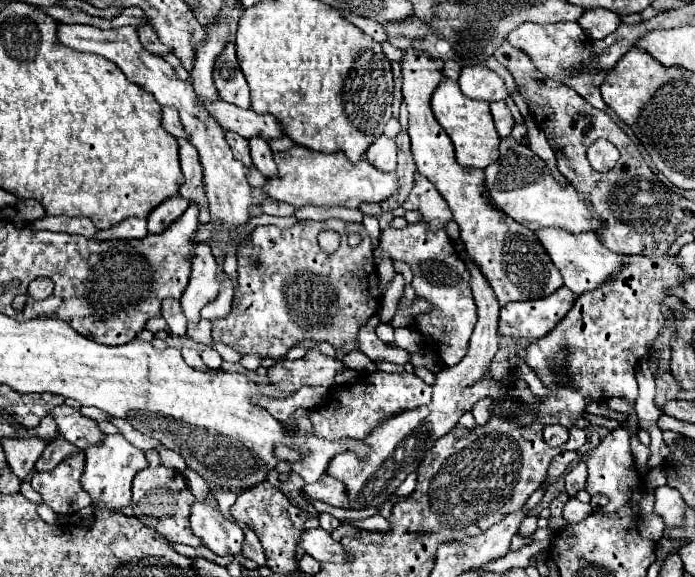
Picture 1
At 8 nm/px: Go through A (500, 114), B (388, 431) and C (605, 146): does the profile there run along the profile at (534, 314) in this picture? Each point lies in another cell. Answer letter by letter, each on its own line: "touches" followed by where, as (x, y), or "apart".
A: apart
B: touches (497, 322)
C: apart

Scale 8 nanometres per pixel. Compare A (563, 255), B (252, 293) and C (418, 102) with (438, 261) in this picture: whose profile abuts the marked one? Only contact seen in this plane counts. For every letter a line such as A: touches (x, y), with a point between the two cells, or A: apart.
A: apart
B: touches (373, 258)
C: touches (438, 192)

